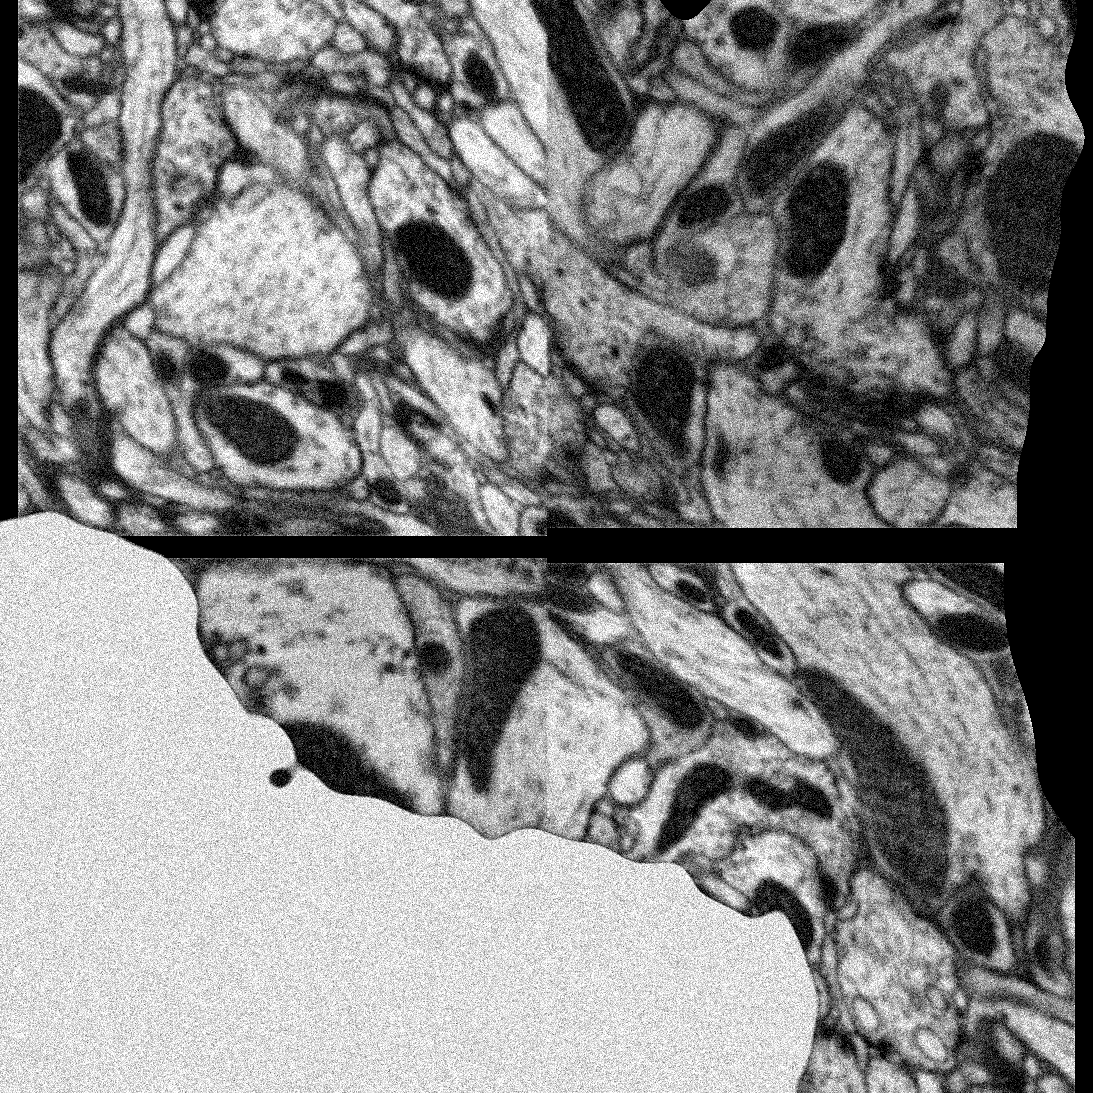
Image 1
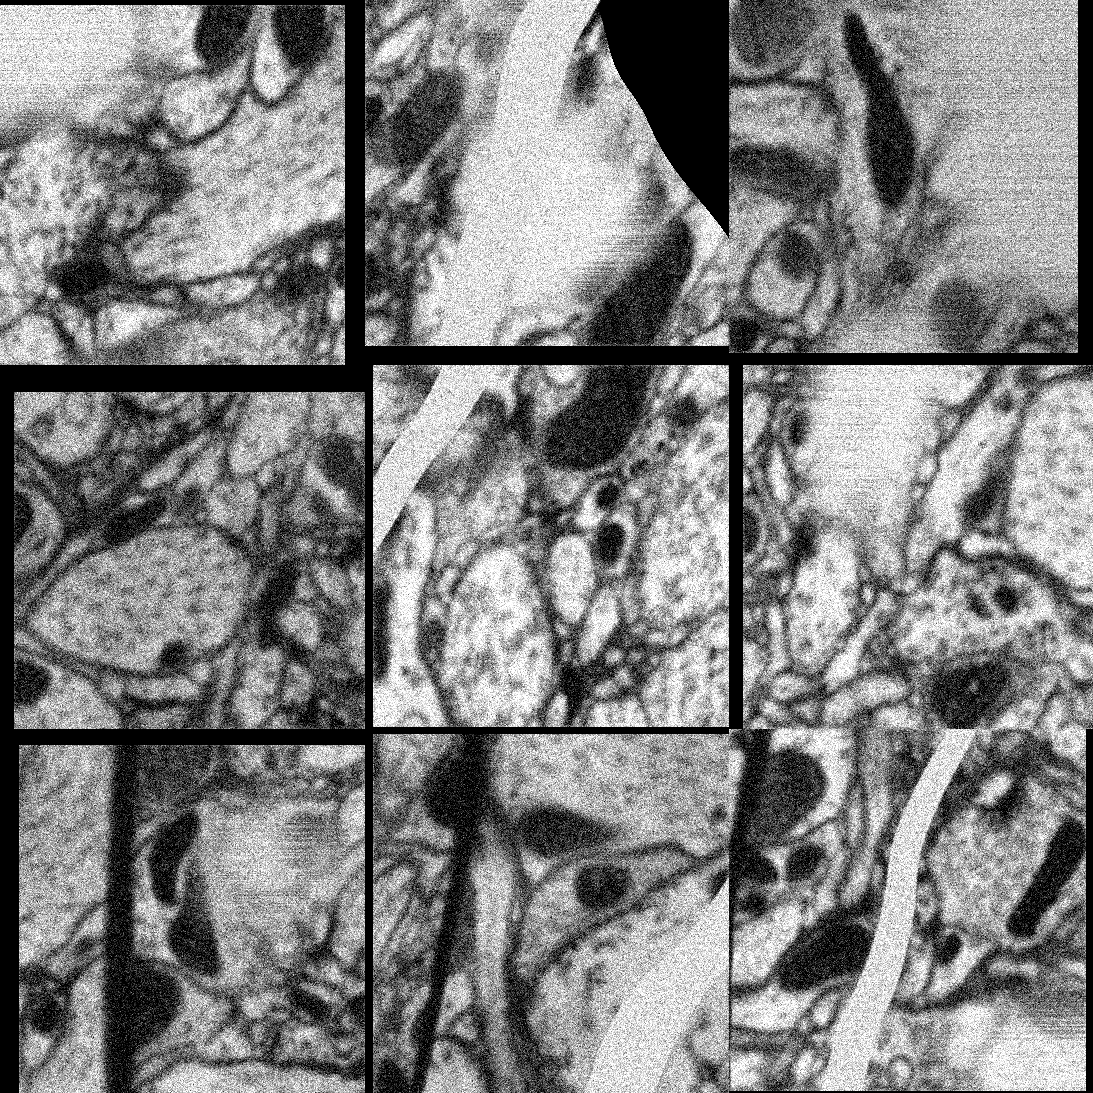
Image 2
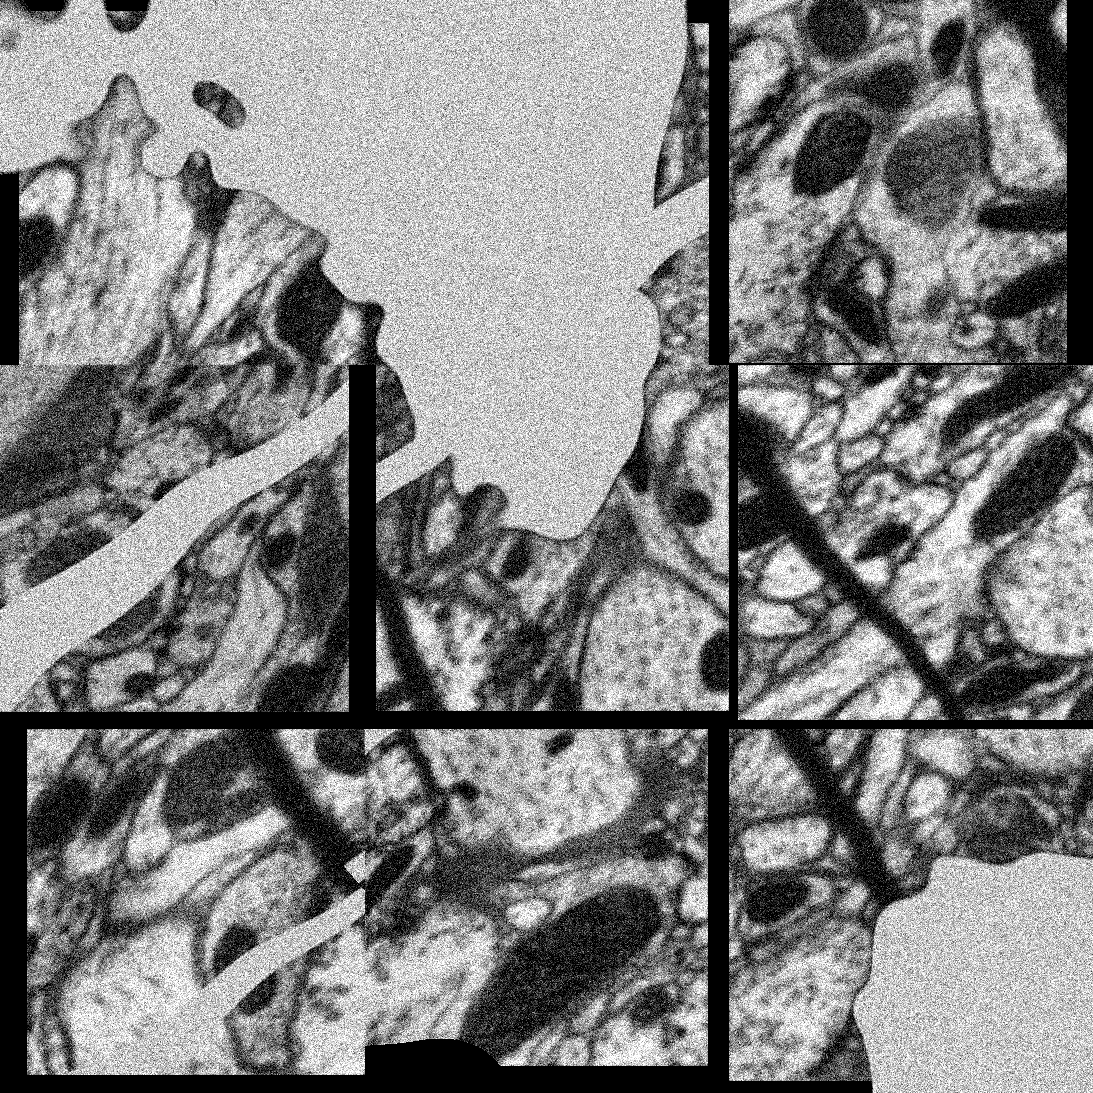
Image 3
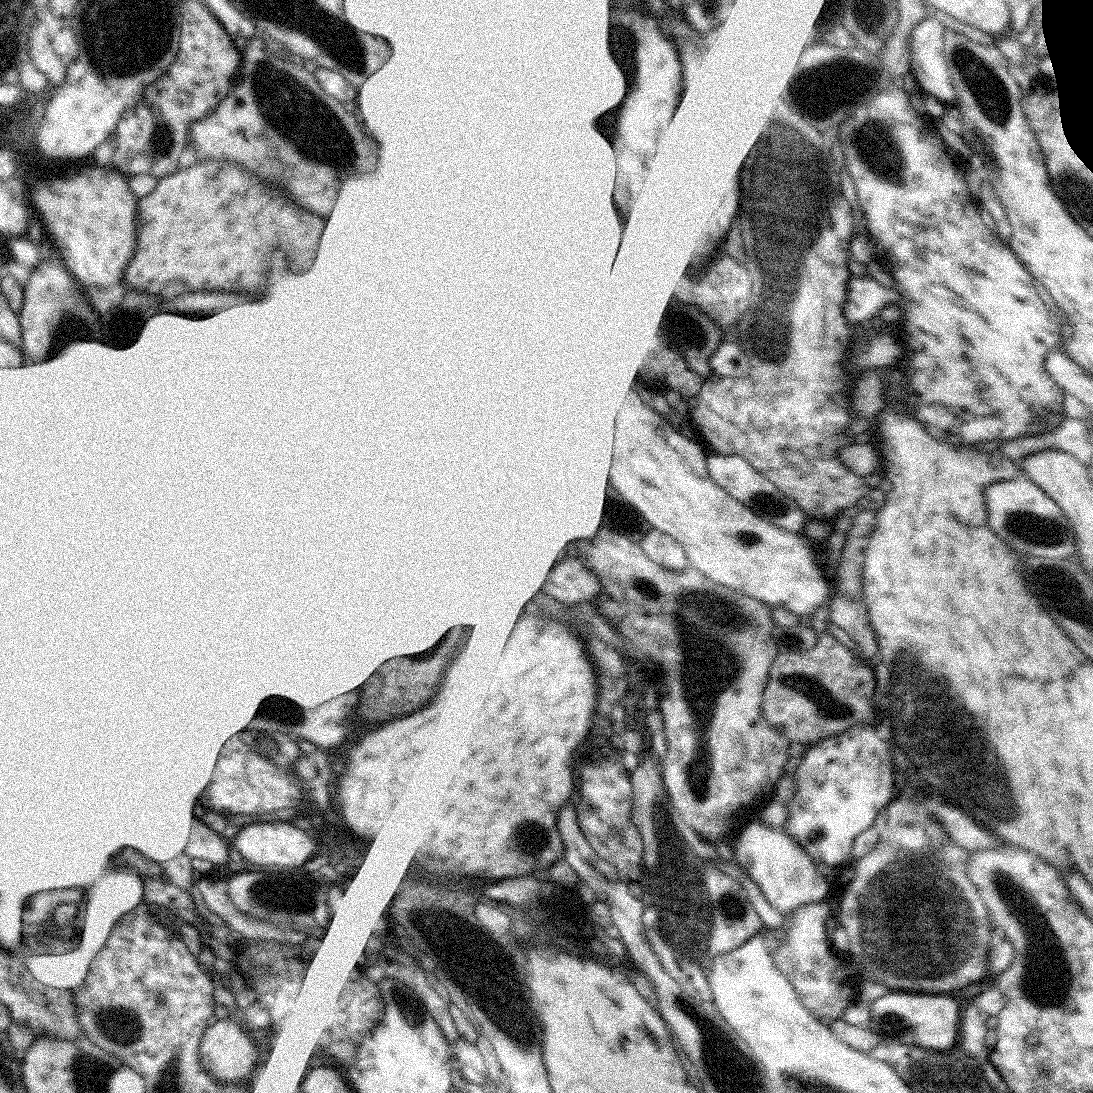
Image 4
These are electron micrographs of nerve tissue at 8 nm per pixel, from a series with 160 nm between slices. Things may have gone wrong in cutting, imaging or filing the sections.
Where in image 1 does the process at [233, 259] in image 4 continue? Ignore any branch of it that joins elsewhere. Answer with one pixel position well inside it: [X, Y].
[260, 267]

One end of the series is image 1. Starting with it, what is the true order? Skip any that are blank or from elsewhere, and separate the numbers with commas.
1, 2, 3, 4

